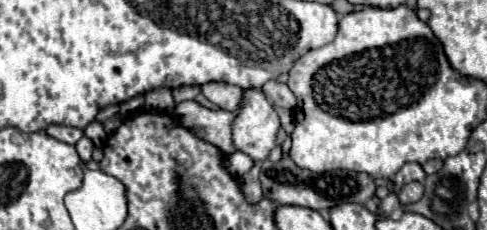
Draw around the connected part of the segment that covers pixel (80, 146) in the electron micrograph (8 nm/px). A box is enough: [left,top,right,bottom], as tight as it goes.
[77,136,93,162]

